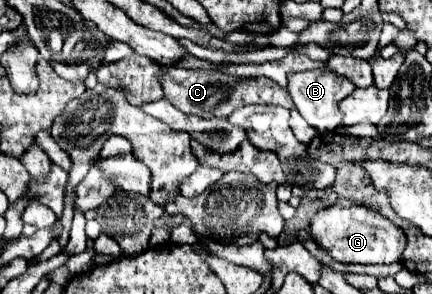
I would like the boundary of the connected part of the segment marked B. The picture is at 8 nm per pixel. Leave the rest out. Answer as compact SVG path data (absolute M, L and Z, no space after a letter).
M312 69L312 71L300 71L300 73L288 75L288 91L290 91L290 97L296 105L296 109L320 133L334 131L342 123L342 113L338 109L338 103L344 97L348 97L354 89L356 89L356 85L350 79L338 75L330 69Z

